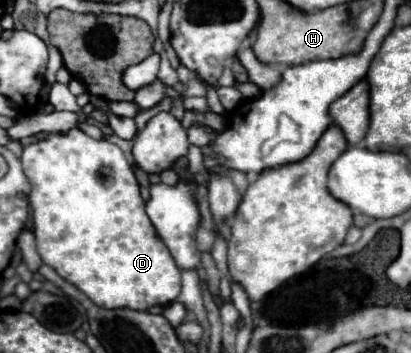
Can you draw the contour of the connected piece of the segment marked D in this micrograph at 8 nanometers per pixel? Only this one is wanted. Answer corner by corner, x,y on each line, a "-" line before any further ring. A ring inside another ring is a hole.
78,127
70,129
68,133
52,133
42,141
30,143
24,147
22,153
22,167
24,173
32,185
30,191
30,205
32,205
32,217
34,217
34,235
36,235
36,243
38,243
38,253
42,257
42,261
46,265
50,265
52,269
56,269
56,273
60,277
64,277
66,281
70,281
72,285
76,285
94,305
104,307
104,309
118,309
118,307
128,307
128,309
138,309
138,311
146,311
154,305
166,305
166,303
174,303
176,297
180,295
180,269
174,263
168,247
164,245
164,241
160,241
152,221
148,221
146,209
144,209
144,199
140,197
140,185
136,181
134,169
130,167
130,163
126,161
122,149
118,145
112,145
106,139
92,139
88,137
84,131
80,131

